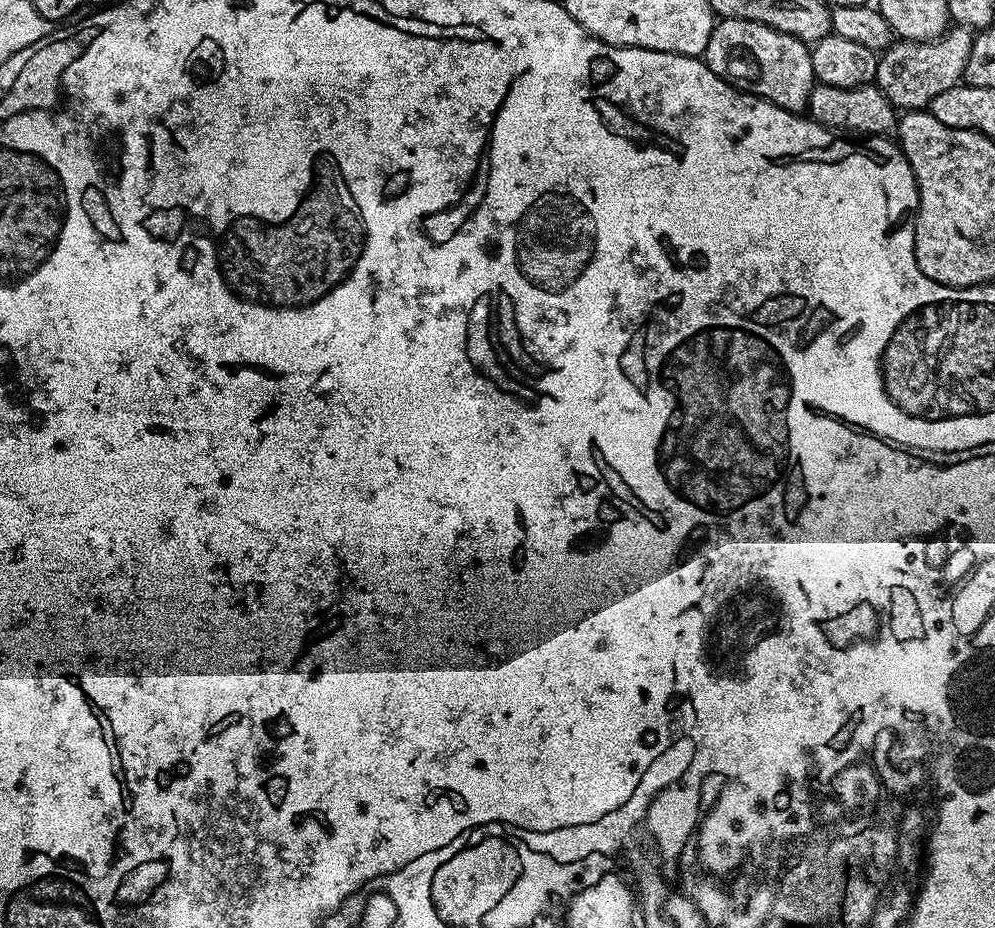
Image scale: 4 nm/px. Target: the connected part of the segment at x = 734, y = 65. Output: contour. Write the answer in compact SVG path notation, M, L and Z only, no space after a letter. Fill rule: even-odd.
M720 20L713 27L710 42L706 42L702 59L718 78L731 81L740 91L751 92L791 112L803 113L807 109L808 99L817 83L812 69L811 47L757 20Z

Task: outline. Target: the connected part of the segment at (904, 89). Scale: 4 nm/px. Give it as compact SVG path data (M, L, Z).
M952 26L937 40L900 40L893 43L877 59L874 83L897 110L927 109L942 90L950 90L963 81L973 39L973 29Z

